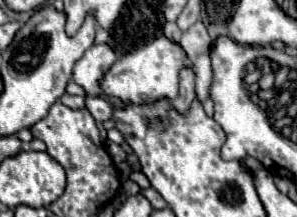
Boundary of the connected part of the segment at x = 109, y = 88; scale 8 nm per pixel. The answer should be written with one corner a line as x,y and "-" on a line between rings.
161,36
151,44
145,44
145,48
137,48
137,52
129,52
127,56
119,58
101,78
101,88
107,96
135,104
157,100
163,96
175,100
179,92
179,70
185,64
191,64
191,60
183,52
183,48
173,40

